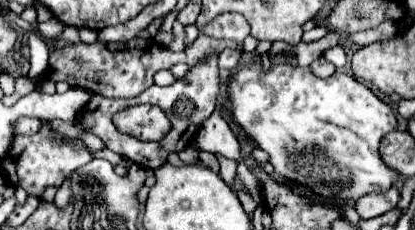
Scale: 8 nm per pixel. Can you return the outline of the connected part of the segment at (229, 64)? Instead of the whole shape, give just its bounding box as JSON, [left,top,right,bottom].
[217,49,241,69]

